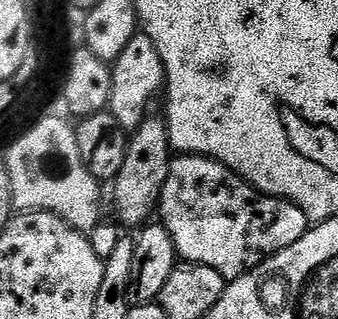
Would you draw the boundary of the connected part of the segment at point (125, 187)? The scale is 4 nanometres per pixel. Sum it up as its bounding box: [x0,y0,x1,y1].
[114,117,174,228]

